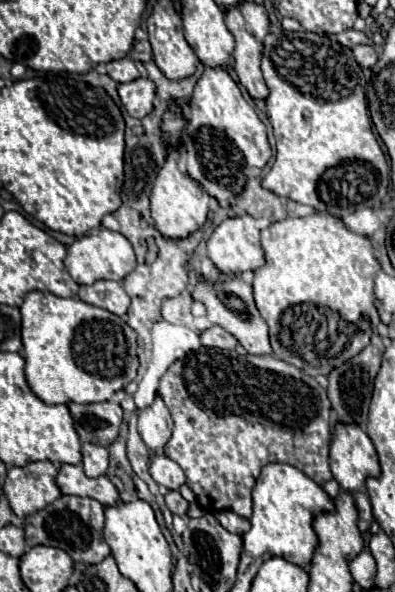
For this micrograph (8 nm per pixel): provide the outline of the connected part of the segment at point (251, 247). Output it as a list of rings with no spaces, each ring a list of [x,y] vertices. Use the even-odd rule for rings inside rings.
[[[243,214],[223,220],[207,240],[207,256],[229,276],[259,268],[265,260],[255,218]]]

